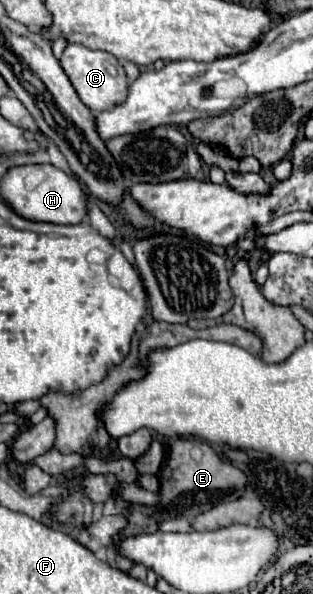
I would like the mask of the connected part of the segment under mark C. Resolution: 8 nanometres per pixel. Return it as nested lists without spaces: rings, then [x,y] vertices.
[[[69,44],[59,62],[65,74],[69,76],[71,84],[75,86],[81,102],[87,108],[91,108],[93,114],[101,114],[101,110],[111,110],[113,106],[117,106],[117,102],[125,102],[125,90],[129,90],[129,80],[125,68],[113,54],[101,50],[89,50],[81,44]]]

